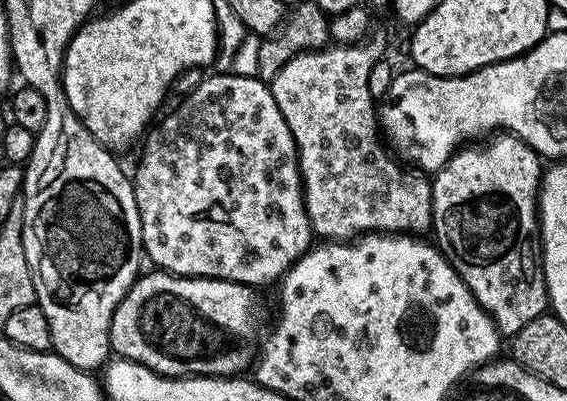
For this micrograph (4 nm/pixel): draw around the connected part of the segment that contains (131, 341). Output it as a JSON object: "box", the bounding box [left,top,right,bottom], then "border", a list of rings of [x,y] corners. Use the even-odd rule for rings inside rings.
{"box":[110,271,257,377],"border":[[[167,271],[151,272],[137,276],[122,303],[118,303],[110,323],[111,352],[117,358],[150,367],[164,377],[235,377],[243,374],[244,368],[253,364],[257,344],[256,325],[252,322],[256,317],[253,286],[219,281],[217,277],[178,277]]]}

